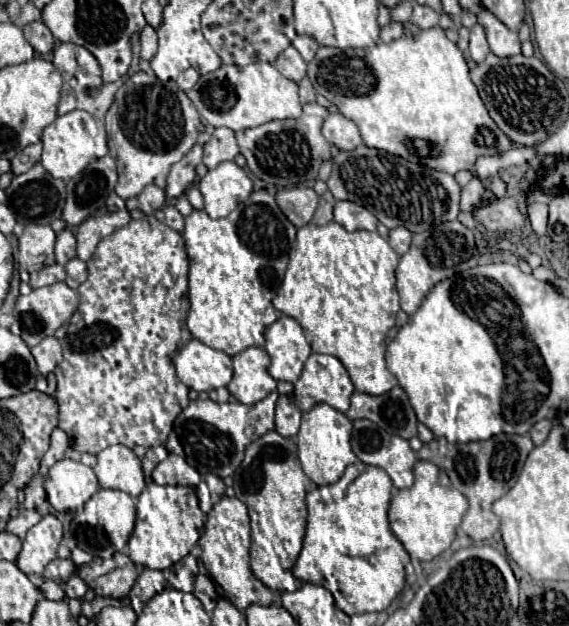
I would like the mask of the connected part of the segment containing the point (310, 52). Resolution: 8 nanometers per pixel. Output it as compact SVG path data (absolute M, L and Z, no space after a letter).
M297 36L293 40L293 46L299 50L299 54L303 56L305 62L311 62L313 56L315 56L315 52L317 52L317 48L319 48L319 44L311 36Z

